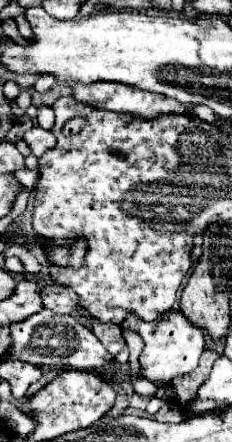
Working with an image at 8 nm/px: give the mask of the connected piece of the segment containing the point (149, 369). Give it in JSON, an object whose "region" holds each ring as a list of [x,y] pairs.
{"region":[[[169,312],[153,322],[143,322],[141,318],[129,316],[121,328],[133,328],[145,340],[145,348],[139,356],[139,364],[141,364],[139,374],[149,382],[153,382],[155,386],[163,386],[171,382],[173,376],[189,374],[197,368],[199,356],[203,352],[203,330],[193,326],[181,312]]]}

